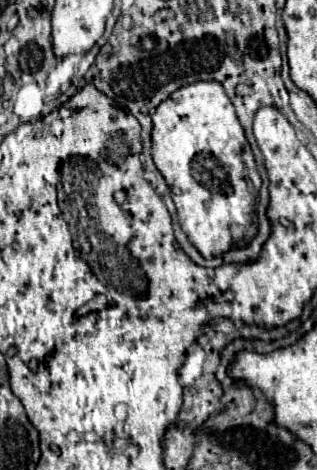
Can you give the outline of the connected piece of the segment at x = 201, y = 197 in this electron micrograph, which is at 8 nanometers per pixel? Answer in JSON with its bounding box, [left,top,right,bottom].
[152,80,258,258]

